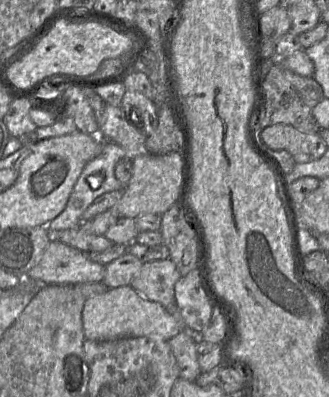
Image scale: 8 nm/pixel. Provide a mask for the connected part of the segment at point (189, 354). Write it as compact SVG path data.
M182 329L169 340L169 344L179 367L179 378L195 381L201 373L197 356L197 335L190 330Z

